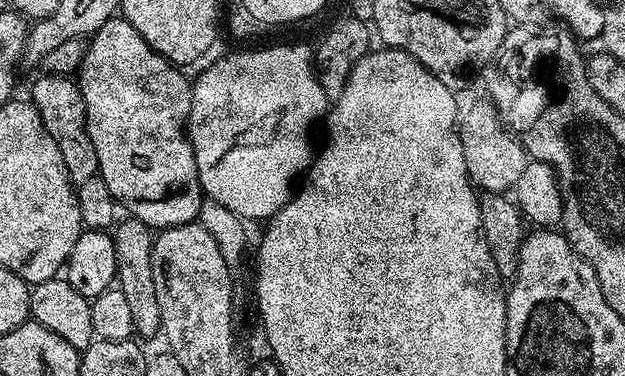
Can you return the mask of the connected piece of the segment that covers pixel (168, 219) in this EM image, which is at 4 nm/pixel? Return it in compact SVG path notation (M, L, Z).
M113 18L108 20L102 27L93 33L88 40L88 49L86 50L86 58L82 58L82 66L78 73L78 83L80 85L80 93L84 99L86 106L86 126L90 134L90 142L94 142L94 150L98 154L98 166L100 167L98 175L104 179L106 186L110 186L110 194L115 198L117 205L121 209L124 208L129 217L141 220L142 223L148 225L153 230L161 228L169 228L170 226L178 226L179 224L191 224L200 215L200 205L204 203L206 197L200 186L198 178L198 166L196 159L192 153L192 146L188 143L186 129L188 126L188 115L190 114L190 102L192 101L192 85L189 77L184 77L179 67L167 60L162 54L155 52L146 42L146 38L142 38L142 34L138 34L138 30L134 30L134 26L130 26L130 22L123 18Z

